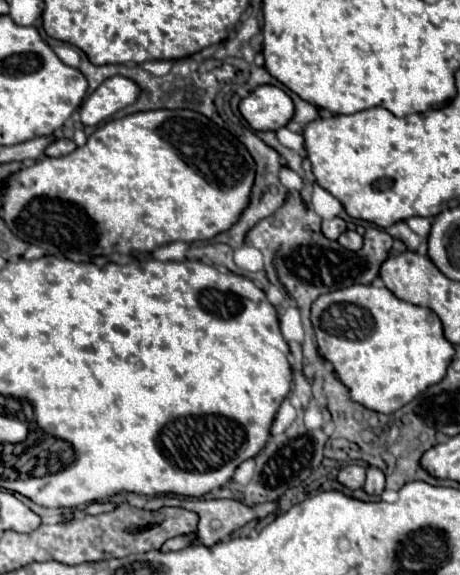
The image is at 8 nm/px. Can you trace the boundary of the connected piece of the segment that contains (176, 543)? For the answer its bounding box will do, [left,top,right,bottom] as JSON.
[161,535,197,551]

